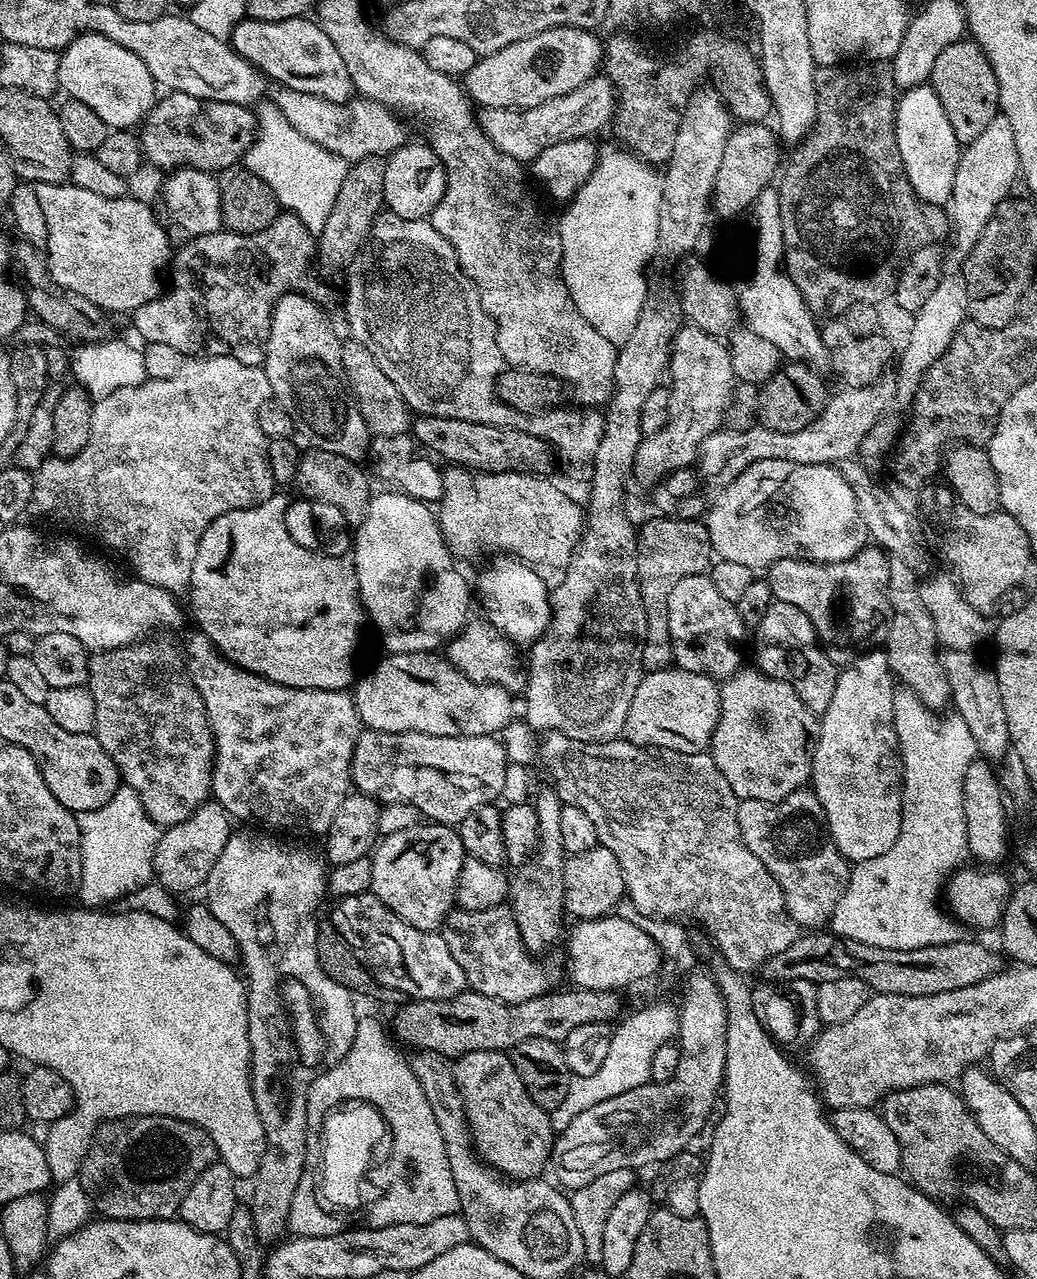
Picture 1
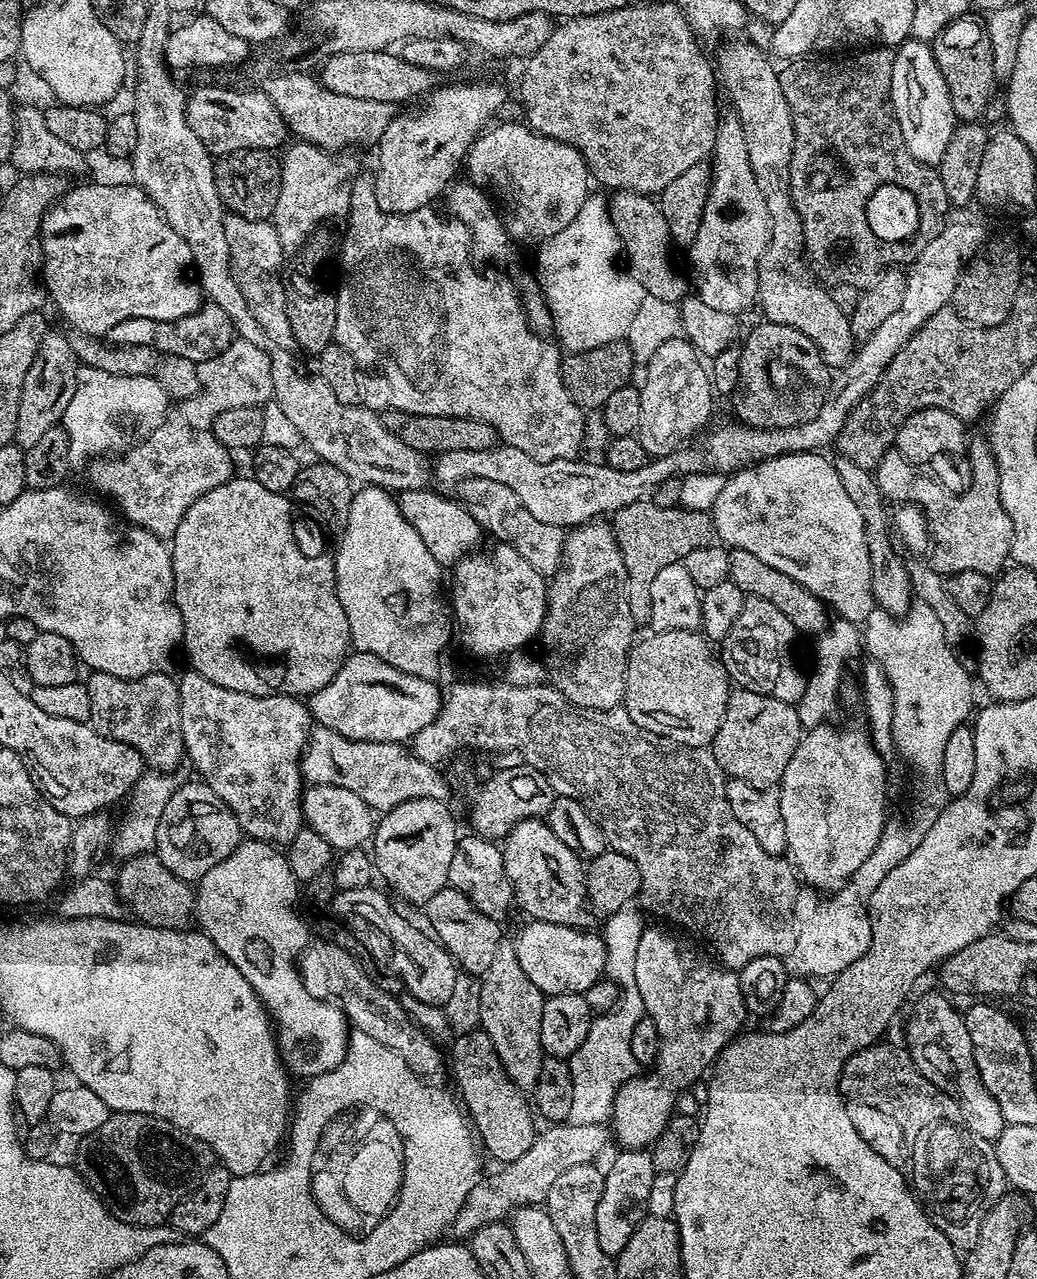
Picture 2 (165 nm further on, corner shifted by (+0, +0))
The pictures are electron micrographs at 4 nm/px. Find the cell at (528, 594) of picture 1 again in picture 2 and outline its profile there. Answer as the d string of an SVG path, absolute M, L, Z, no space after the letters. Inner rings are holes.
M429 487L420 489L406 489L398 496L398 503L406 522L418 530L418 538L426 542L426 550L434 554L434 562L442 566L455 565L461 556L467 556L472 548L482 537L482 529L459 499L451 500L448 496L439 496L436 492L430 492Z

